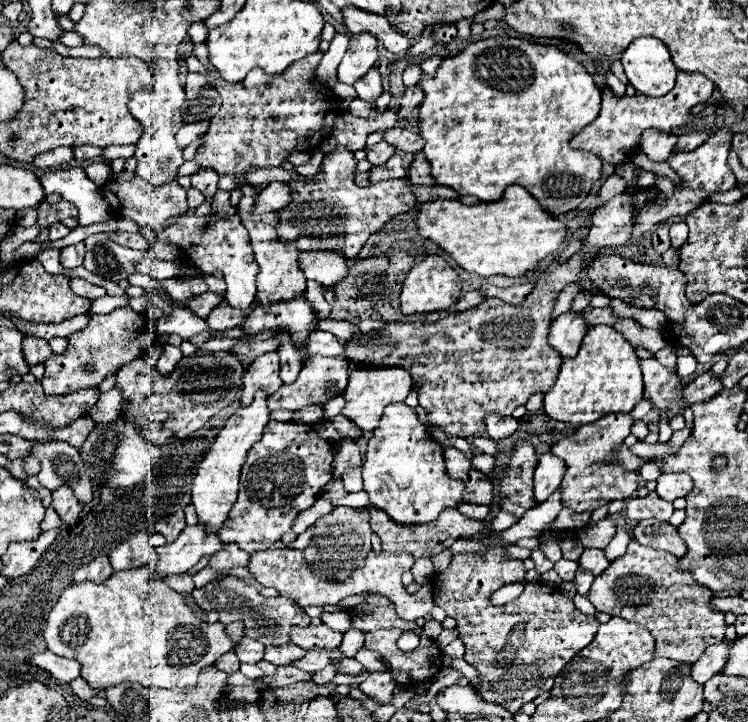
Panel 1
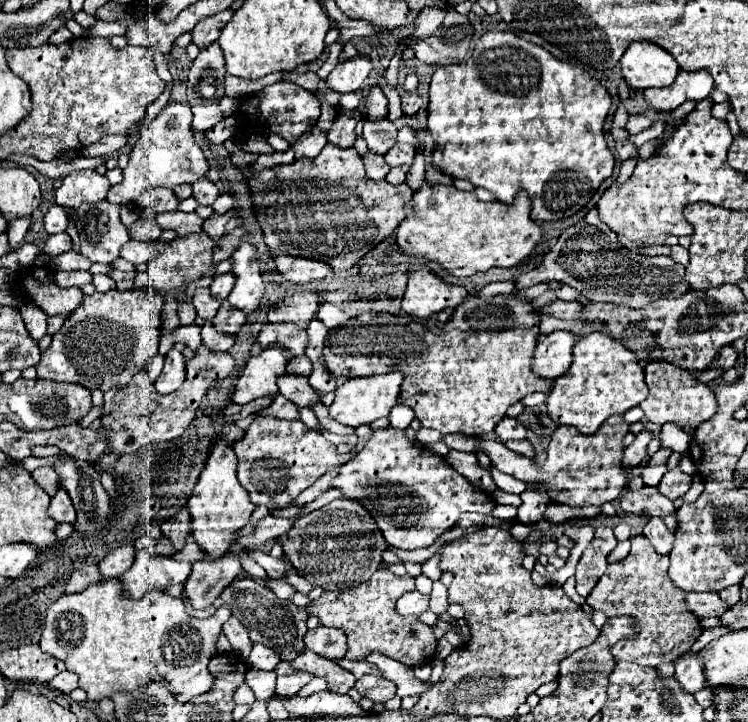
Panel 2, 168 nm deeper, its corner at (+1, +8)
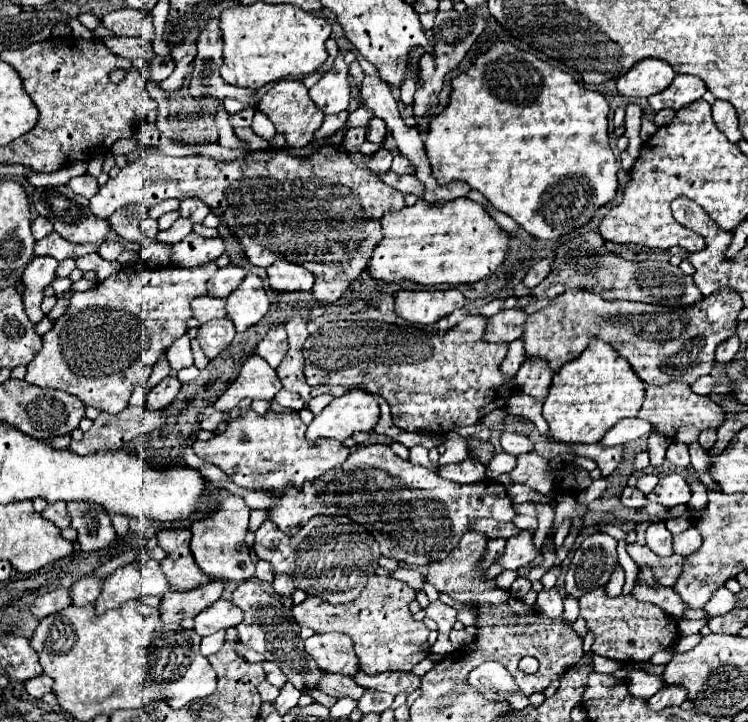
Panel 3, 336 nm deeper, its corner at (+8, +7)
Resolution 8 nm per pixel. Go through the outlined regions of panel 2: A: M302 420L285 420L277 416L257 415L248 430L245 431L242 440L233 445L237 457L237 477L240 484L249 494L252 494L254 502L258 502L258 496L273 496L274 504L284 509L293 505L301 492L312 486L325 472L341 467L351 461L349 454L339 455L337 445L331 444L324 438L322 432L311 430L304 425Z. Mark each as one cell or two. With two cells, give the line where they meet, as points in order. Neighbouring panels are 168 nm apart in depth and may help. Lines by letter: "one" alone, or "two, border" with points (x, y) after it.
A: one

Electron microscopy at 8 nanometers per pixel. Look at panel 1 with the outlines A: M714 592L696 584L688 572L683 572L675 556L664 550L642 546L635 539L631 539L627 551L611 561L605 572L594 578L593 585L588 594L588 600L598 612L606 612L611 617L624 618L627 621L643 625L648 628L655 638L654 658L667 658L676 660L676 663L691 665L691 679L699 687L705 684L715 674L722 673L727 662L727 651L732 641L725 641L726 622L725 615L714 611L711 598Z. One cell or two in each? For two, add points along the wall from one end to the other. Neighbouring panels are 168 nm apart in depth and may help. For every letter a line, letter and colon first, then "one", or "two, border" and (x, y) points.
A: two, border (724, 639), (708, 646), (692, 665)

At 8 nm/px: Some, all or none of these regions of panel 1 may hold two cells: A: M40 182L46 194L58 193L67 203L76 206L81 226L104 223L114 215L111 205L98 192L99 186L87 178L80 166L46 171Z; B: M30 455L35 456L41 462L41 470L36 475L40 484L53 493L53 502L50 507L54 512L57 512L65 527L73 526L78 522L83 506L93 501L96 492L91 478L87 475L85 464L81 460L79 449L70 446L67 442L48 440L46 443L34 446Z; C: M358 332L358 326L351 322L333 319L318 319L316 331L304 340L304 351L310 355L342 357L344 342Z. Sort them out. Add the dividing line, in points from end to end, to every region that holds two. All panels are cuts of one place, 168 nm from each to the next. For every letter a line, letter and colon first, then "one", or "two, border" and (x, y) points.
A: one
B: two, border (51, 490), (67, 486), (75, 498), (83, 505)
C: two, border (316, 331), (329, 331), (343, 342)

